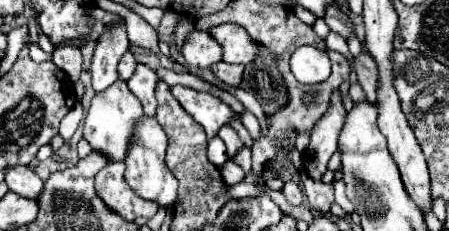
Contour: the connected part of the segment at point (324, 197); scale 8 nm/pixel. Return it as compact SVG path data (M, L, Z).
M300 171L302 177L302 185L310 203L310 209L326 215L330 211L330 205L334 201L334 181L332 183L324 183L324 181L312 181L312 177L308 177L308 173Z

